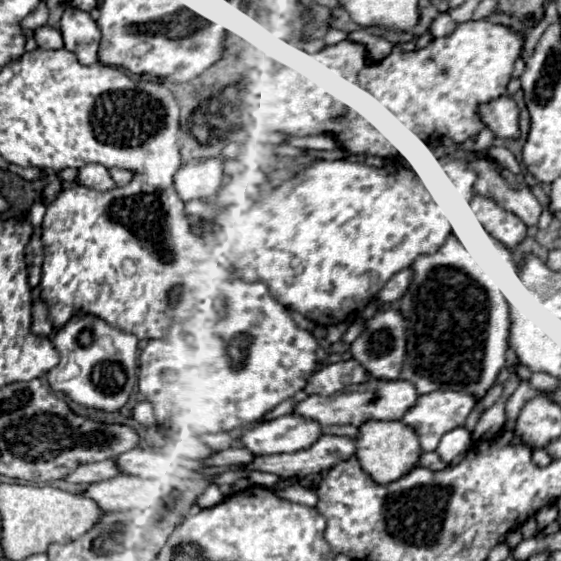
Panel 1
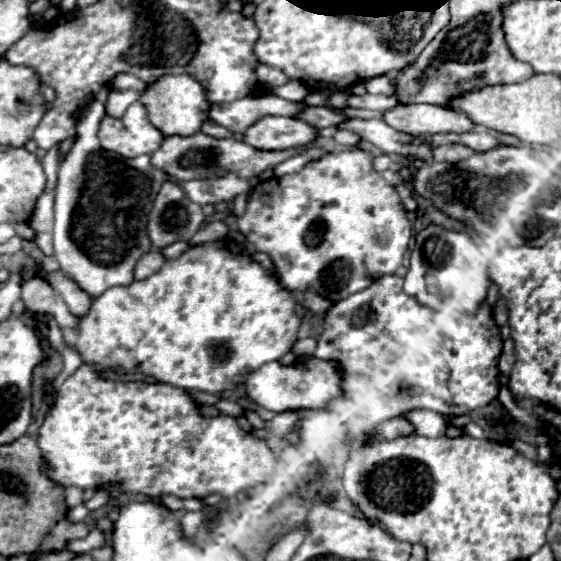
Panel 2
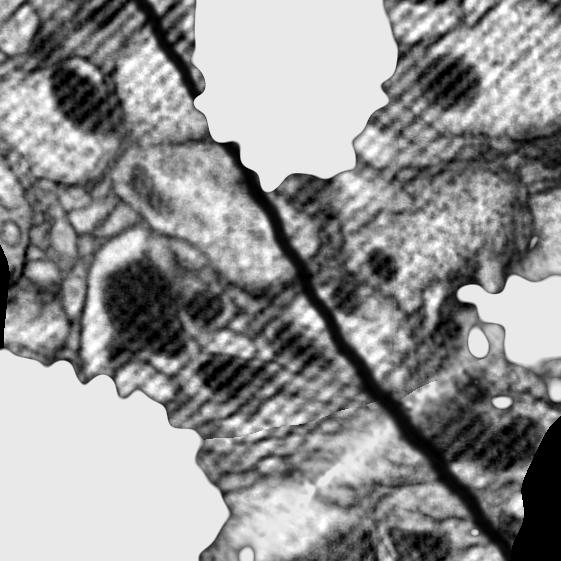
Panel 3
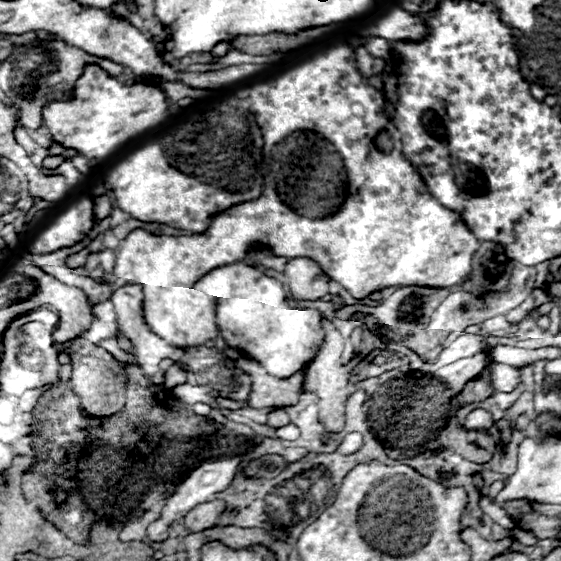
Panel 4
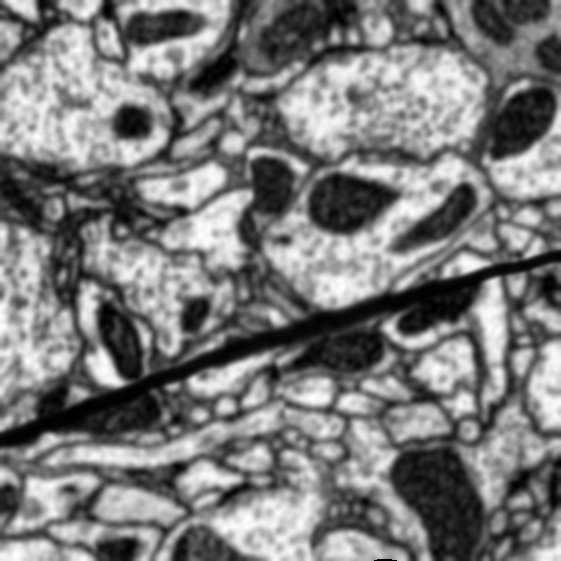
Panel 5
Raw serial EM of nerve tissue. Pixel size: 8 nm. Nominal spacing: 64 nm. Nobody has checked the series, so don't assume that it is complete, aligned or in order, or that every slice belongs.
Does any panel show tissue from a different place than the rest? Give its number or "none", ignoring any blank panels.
4

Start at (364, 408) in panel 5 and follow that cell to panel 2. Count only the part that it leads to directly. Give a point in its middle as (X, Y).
(235, 116)

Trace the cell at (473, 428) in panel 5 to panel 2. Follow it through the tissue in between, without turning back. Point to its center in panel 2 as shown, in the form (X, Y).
(121, 81)

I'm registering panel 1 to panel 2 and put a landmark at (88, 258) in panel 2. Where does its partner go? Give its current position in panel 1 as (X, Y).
(465, 275)

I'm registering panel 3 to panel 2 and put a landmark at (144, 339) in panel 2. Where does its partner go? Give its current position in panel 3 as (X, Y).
(199, 185)

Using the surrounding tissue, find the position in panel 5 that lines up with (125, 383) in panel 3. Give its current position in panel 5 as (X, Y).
(462, 366)

